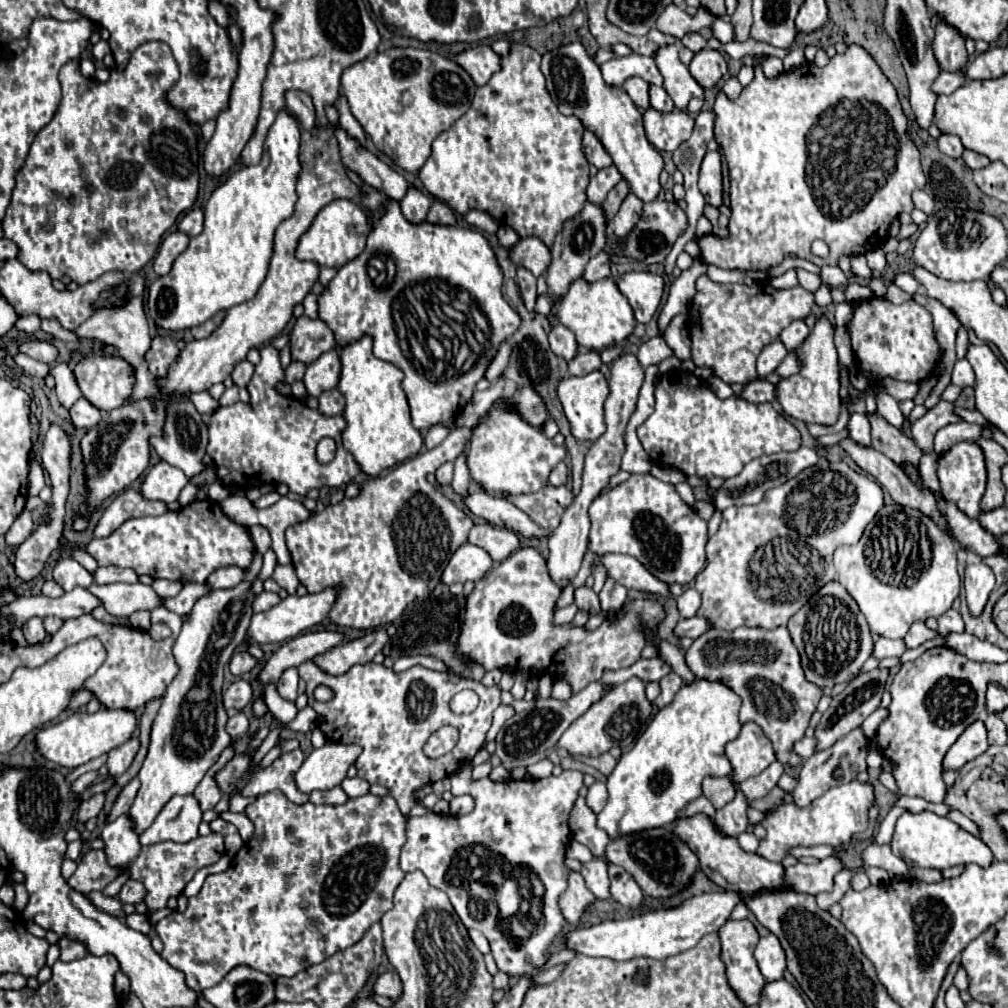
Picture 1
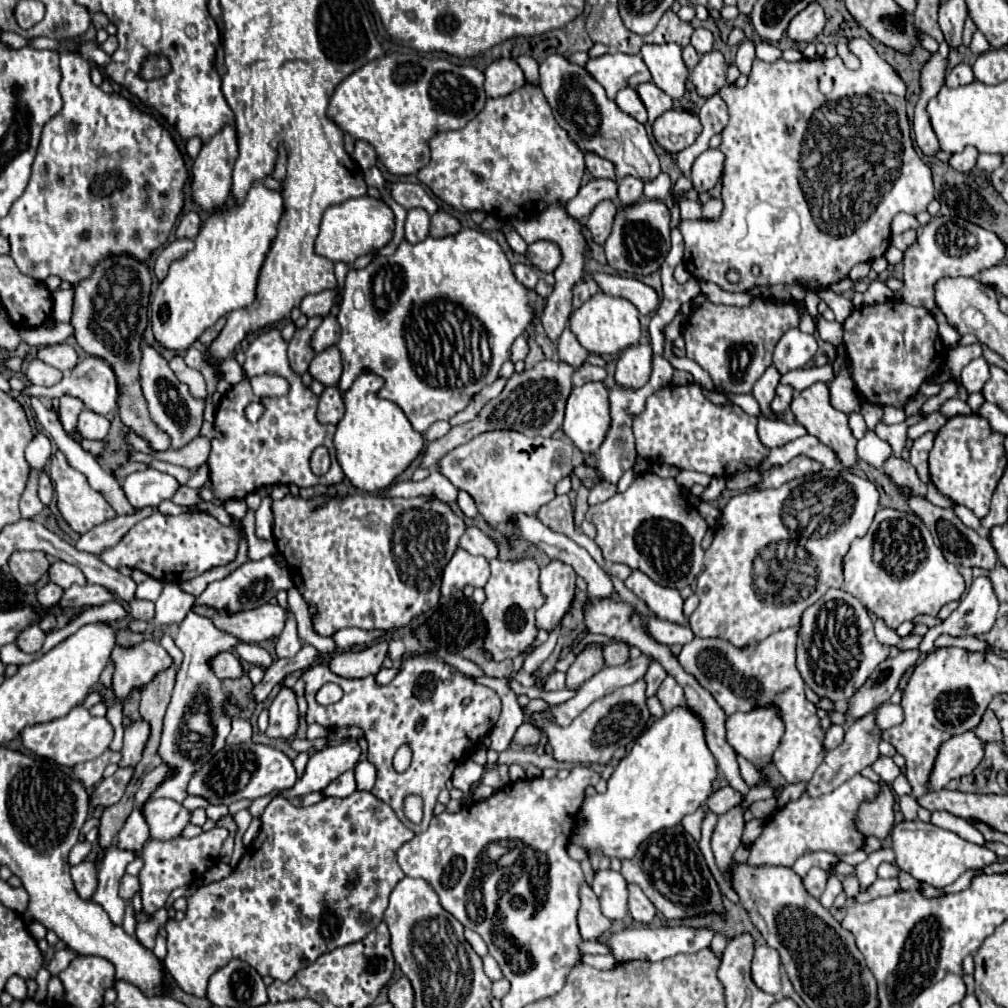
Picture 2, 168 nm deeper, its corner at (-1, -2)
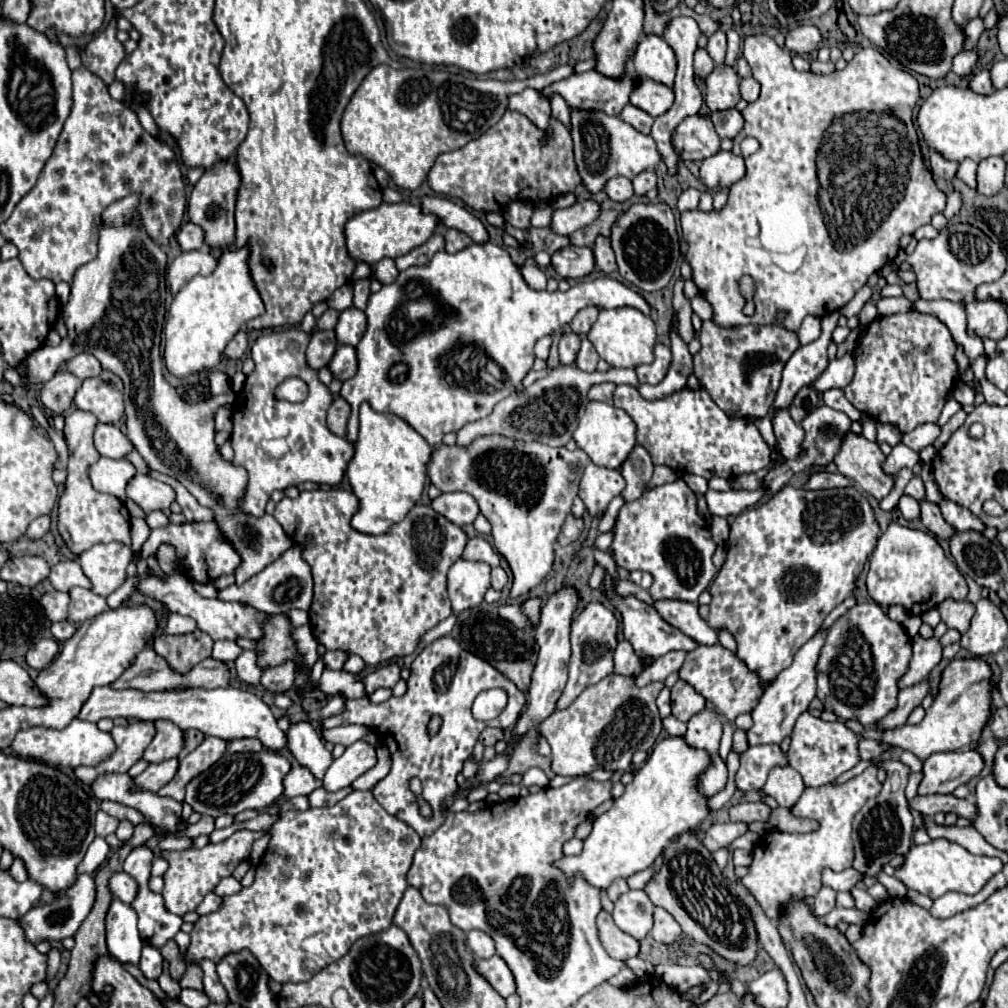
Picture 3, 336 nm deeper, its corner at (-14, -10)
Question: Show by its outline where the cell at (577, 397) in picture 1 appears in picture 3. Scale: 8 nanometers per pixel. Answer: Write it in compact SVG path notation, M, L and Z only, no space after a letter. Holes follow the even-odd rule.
M593 400L587 404L587 410L581 416L577 430L573 432L573 440L577 442L577 446L581 450L587 452L591 462L605 466L605 468L619 470L623 460L629 456L629 452L633 450L633 446L637 442L635 440L635 422L621 408L607 404L607 402Z

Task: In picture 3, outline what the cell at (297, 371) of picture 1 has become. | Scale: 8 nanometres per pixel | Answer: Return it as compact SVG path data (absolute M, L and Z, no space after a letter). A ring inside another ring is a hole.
M333 330L313 332L307 346L307 366L313 370L321 370L323 366L329 364L335 350L337 350L337 340Z

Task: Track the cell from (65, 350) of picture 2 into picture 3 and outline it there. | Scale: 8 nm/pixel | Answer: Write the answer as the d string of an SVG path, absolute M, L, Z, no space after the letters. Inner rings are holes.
M77 354L71 360L67 360L67 370L71 374L75 374L79 380L85 380L85 378L97 376L103 368L101 368L101 364L99 364L99 360L95 356L91 356L91 354Z

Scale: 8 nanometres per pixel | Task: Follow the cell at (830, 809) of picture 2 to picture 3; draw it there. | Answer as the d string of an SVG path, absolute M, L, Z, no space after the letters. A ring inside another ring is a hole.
M869 766L863 774L851 778L841 786L825 784L819 788L805 788L797 804L791 808L791 814L797 818L817 820L819 828L809 834L773 830L755 844L753 864L749 868L749 874L741 878L741 882L757 898L769 918L779 918L781 908L787 906L787 902L791 902L793 898L805 900L809 896L815 896L821 888L821 870L825 866L835 872L851 866L851 860L855 858L855 850L851 844L853 818L871 796L879 794L879 790L881 782L877 780L875 766Z

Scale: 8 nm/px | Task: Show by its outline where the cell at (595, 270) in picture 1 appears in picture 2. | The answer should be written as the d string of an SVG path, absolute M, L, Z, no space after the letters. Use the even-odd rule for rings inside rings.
M592 280L590 282L580 282L574 286L572 290L572 306L574 308L580 308L590 296L594 296L598 292L598 284L594 284Z

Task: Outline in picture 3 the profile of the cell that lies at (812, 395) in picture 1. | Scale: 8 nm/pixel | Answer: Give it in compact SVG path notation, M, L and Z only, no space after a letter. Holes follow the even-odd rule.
M853 432L847 434L843 448L839 448L839 456L835 456L839 472L879 500L885 498L895 484L893 478L881 470L883 460L885 454L879 450L877 442L869 442L863 434Z

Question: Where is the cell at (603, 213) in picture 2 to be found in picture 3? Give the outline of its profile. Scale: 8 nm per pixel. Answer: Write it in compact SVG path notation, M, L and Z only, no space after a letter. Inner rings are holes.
M597 236L595 240L595 248L593 248L595 260L597 260L597 268L601 268L605 274L617 270L615 264L615 254L611 248L611 238L609 236Z

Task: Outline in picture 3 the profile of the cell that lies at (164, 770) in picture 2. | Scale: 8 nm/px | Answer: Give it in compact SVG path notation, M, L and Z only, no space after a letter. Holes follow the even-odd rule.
M207 736L201 746L197 746L185 760L179 762L179 770L173 776L173 780L169 784L165 784L163 788L159 788L157 794L159 796L169 796L169 798L173 798L177 802L183 802L185 786L195 776L199 776L199 772L205 772L211 764L215 764L221 758L221 754L223 754L225 748L227 748L225 740Z

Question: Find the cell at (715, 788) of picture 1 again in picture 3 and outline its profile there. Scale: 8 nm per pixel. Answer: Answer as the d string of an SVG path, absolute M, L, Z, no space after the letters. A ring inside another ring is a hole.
M739 802L729 808L731 822L751 824L755 820L767 820L769 814L771 814L771 808L763 802Z

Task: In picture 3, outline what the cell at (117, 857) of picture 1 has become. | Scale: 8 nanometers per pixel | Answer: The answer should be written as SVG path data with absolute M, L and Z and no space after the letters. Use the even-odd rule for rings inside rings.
M113 900L107 912L107 946L119 962L139 964L143 940L137 932L137 916L129 904Z

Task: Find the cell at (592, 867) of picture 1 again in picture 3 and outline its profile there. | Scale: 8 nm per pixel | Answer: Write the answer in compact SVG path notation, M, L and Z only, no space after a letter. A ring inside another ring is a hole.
M629 890L615 902L613 920L623 932L641 940L653 926L653 902L643 890Z

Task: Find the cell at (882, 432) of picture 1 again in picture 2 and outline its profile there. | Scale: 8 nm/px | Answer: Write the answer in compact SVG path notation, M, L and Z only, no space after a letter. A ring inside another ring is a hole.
M890 456L888 462L884 464L884 474L898 488L908 488L910 496L926 496L926 484L918 478L918 474L916 474L916 470L912 468L910 462Z

